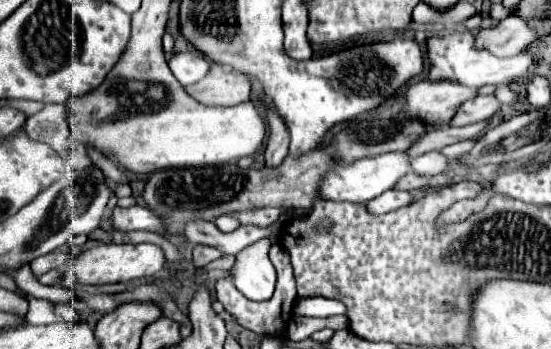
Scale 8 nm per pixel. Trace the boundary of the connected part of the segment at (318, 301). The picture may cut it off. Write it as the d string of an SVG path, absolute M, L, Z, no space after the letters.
M313 296L313 298L299 298L295 304L295 314L299 316L335 316L335 314L345 314L345 304L339 300L329 300L323 296Z

